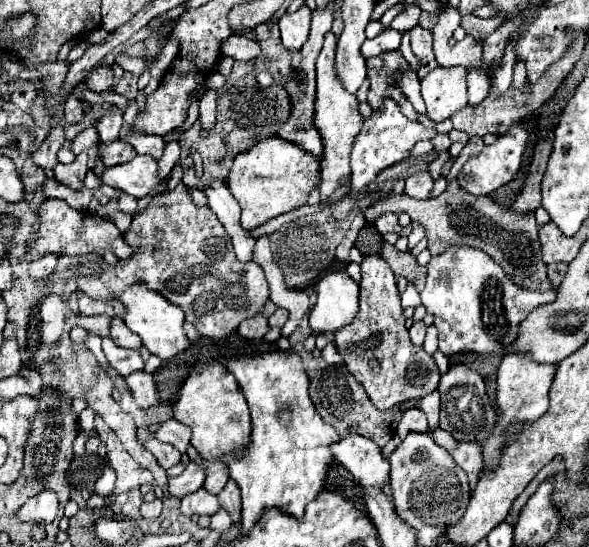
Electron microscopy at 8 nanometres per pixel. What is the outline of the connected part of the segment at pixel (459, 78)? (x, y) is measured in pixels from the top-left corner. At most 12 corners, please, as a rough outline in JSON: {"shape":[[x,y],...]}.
{"shape":[[436,67],[422,83],[436,123],[468,105],[466,69]]}

